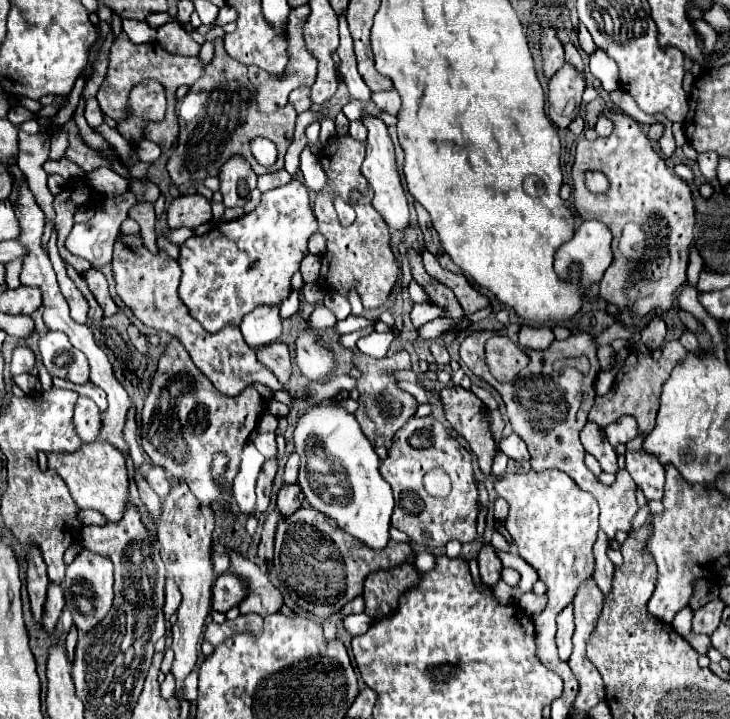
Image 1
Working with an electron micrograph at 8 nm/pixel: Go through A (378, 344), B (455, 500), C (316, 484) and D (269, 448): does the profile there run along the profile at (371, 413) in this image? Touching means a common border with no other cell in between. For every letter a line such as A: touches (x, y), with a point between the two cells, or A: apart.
A: touches (373, 357)
B: touches (395, 434)
C: touches (366, 437)
D: apart

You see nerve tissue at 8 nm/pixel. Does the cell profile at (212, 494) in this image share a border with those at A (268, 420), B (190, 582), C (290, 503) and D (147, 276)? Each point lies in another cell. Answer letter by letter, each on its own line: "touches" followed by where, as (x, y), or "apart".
A: touches (259, 418)
B: touches (193, 493)
C: apart
D: touches (204, 373)

